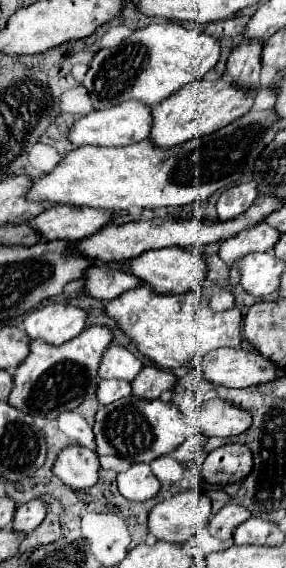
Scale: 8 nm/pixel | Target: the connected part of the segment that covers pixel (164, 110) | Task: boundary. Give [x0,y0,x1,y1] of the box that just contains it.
[149,77,257,149]

